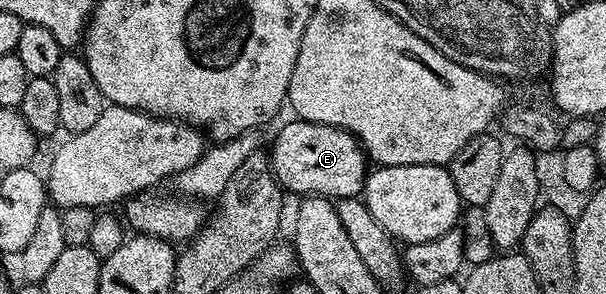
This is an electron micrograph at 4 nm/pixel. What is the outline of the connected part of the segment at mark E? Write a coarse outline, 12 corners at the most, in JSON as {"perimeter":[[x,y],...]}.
{"perimeter":[[292,121],[267,150],[282,191],[358,197],[367,155],[337,126]]}

